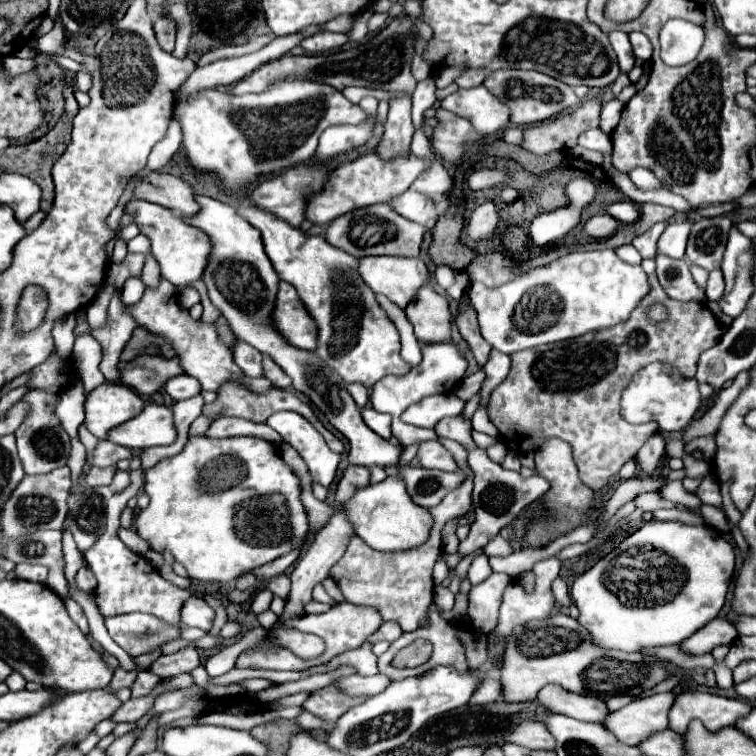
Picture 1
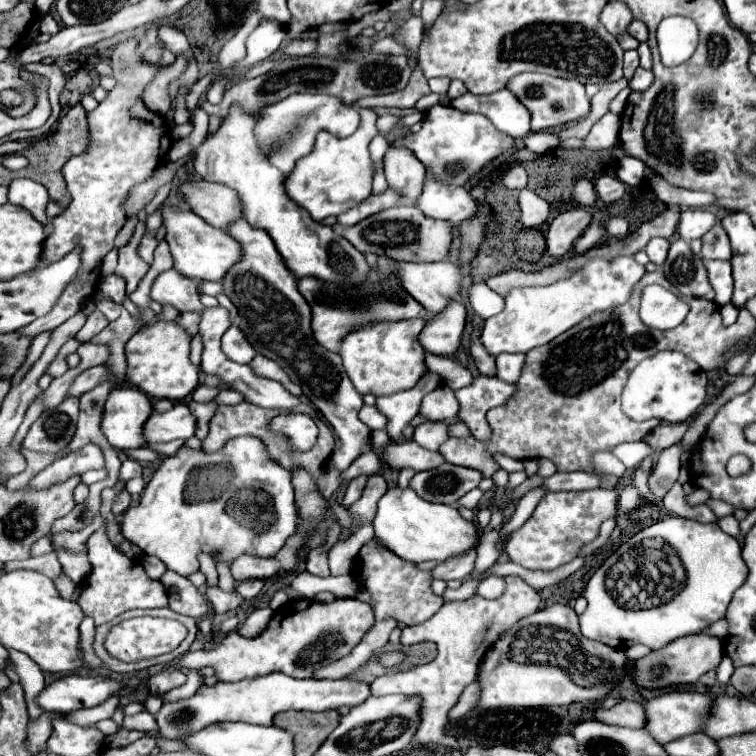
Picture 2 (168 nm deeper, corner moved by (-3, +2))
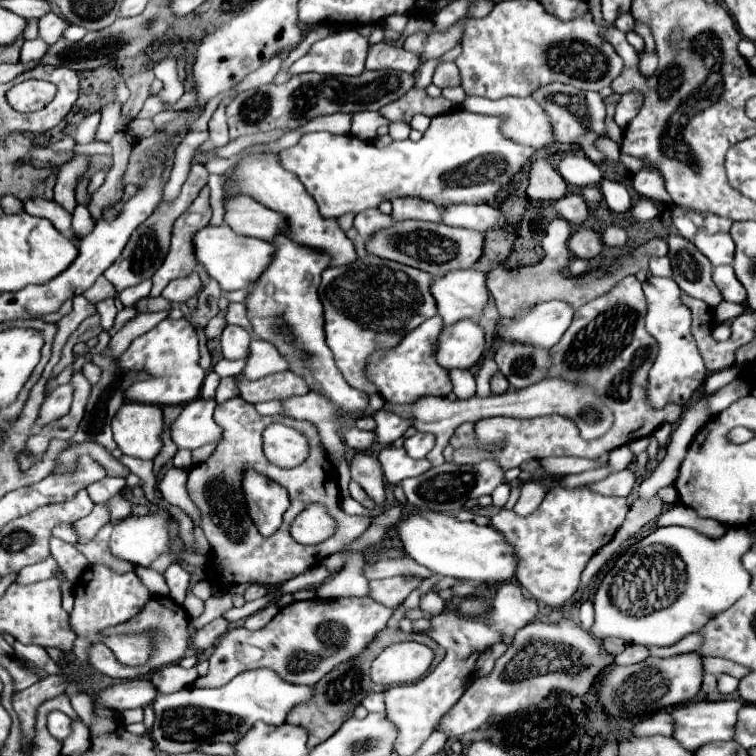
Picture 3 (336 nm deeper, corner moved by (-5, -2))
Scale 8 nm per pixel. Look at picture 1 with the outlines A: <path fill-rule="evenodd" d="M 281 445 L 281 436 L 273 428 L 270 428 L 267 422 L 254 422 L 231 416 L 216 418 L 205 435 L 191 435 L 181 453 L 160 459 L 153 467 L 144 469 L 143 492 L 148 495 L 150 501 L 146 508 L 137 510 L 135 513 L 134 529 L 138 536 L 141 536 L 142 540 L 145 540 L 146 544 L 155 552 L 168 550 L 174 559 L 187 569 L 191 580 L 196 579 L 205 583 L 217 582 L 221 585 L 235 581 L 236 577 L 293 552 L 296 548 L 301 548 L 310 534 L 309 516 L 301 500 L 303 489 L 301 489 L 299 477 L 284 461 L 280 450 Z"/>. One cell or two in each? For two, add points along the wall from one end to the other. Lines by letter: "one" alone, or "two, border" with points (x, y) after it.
A: two, border (204, 435), (209, 437), (258, 436), (273, 442), (279, 447)

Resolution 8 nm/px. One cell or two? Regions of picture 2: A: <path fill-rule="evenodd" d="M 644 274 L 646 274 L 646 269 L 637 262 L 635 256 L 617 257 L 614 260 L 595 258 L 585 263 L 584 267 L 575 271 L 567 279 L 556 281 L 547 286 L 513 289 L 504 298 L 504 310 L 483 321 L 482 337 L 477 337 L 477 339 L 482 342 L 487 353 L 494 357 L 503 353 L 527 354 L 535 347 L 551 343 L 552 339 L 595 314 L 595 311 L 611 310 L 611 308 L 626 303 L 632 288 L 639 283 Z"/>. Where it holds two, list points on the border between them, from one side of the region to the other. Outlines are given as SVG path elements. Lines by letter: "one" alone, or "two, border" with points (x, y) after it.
A: one

